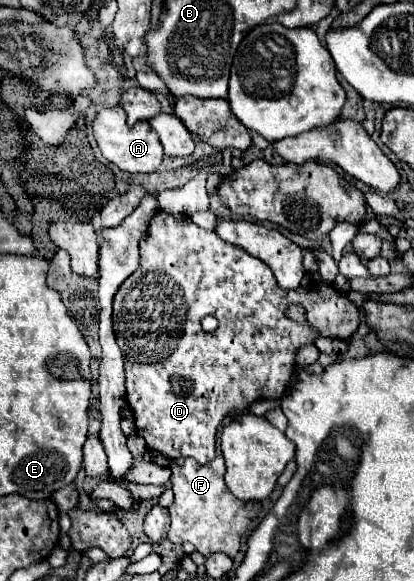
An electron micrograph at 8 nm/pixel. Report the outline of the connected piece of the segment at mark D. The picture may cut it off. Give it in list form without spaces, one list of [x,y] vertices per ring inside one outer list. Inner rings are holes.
[[[159,210],[155,214],[155,218],[149,224],[149,232],[147,238],[143,238],[143,246],[139,246],[141,252],[141,266],[139,270],[135,270],[135,274],[131,274],[131,278],[127,278],[127,282],[123,282],[123,286],[117,290],[115,294],[115,302],[113,302],[113,328],[117,334],[117,342],[119,348],[123,350],[123,358],[125,358],[125,388],[127,388],[127,404],[135,416],[135,426],[137,426],[137,434],[145,440],[147,450],[155,450],[159,454],[163,454],[169,460],[177,460],[177,458],[195,458],[199,464],[207,464],[211,462],[217,454],[215,454],[215,440],[217,440],[217,428],[223,422],[223,418],[231,412],[231,410],[243,410],[249,408],[255,400],[281,400],[283,394],[287,392],[287,386],[291,382],[291,376],[295,374],[295,354],[301,346],[311,344],[317,336],[337,338],[345,340],[349,338],[357,326],[359,326],[359,310],[357,306],[351,304],[351,300],[335,290],[329,282],[325,282],[319,274],[307,274],[303,278],[303,286],[299,286],[299,290],[295,292],[285,292],[277,286],[275,276],[271,274],[271,268],[265,262],[259,262],[259,258],[247,254],[245,250],[239,250],[239,246],[233,246],[225,240],[221,240],[215,232],[207,232],[203,228],[199,228],[197,224],[193,224],[187,216],[173,216],[167,214],[163,210]],[[291,304],[299,304],[305,308],[305,316],[308,322],[299,324],[291,318],[287,318],[287,308]],[[205,316],[215,316],[219,320],[217,330],[213,332],[205,332],[201,328],[201,320]]]

